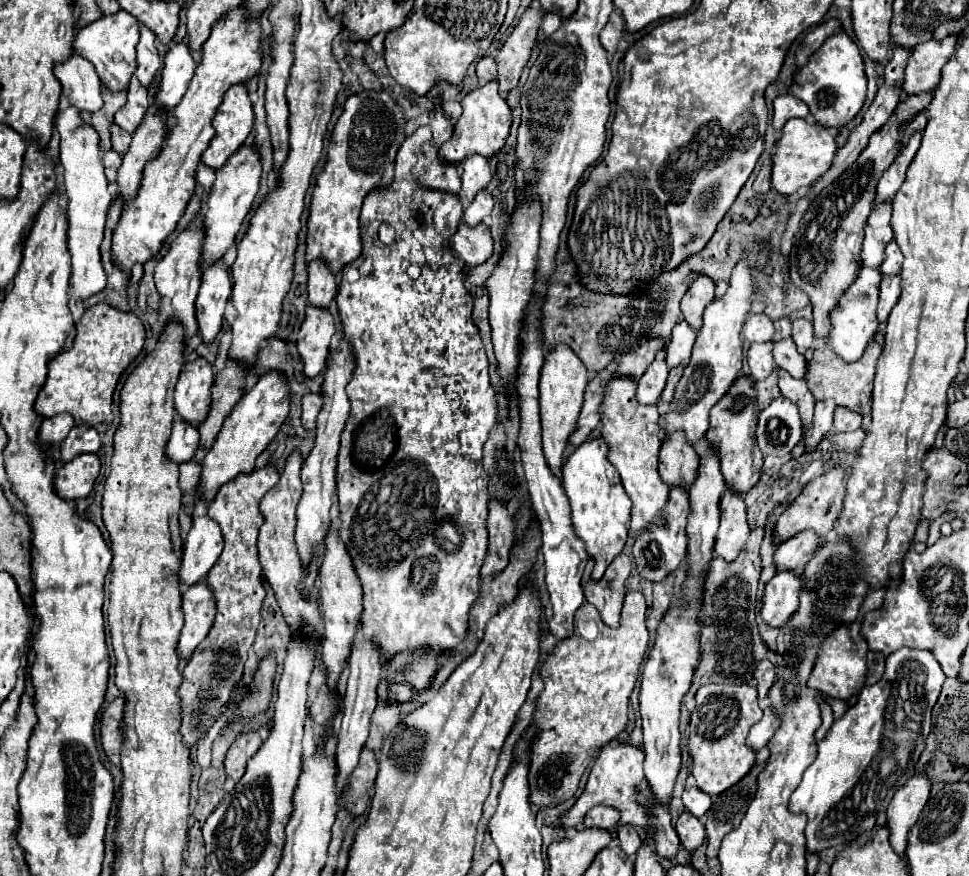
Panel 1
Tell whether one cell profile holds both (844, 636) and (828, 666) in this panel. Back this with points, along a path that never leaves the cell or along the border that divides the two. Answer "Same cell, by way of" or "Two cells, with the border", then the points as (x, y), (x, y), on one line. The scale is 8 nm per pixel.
Same cell, by way of (844, 655)

